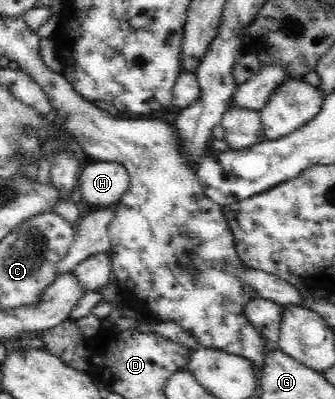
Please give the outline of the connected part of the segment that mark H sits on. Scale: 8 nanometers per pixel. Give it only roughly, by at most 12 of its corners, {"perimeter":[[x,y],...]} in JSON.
{"perimeter":[[90,162],[79,188],[88,204],[114,204],[130,188],[118,162]]}

